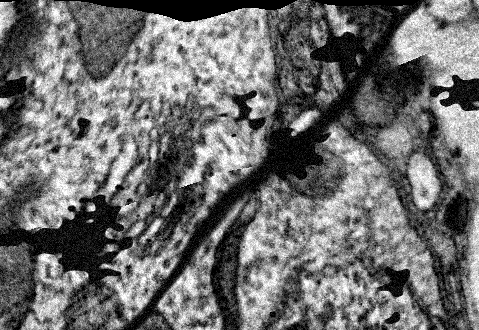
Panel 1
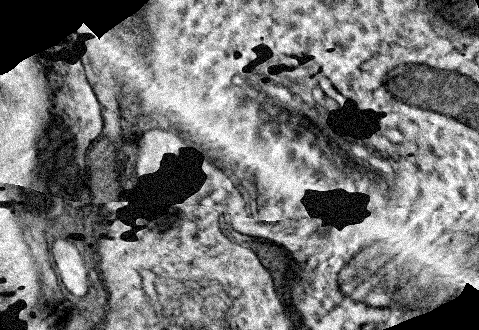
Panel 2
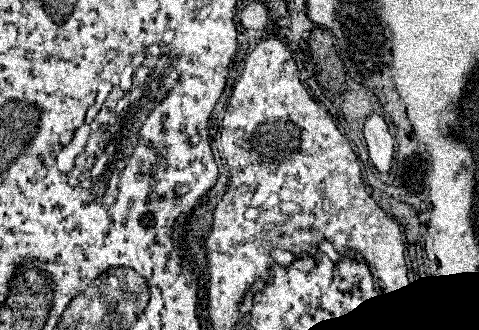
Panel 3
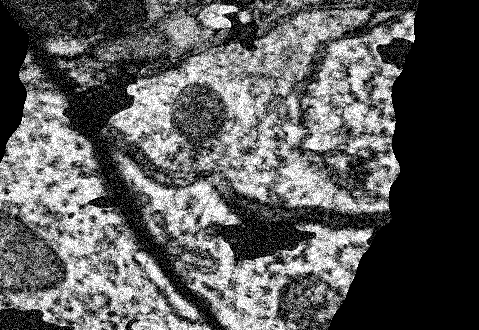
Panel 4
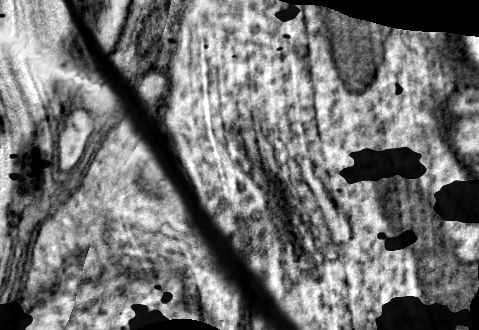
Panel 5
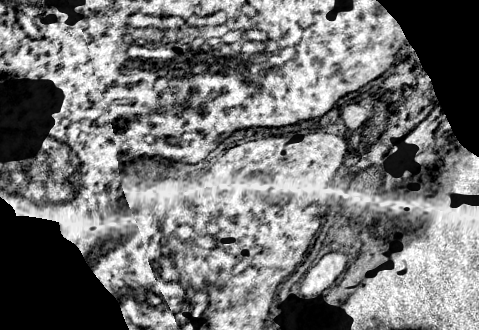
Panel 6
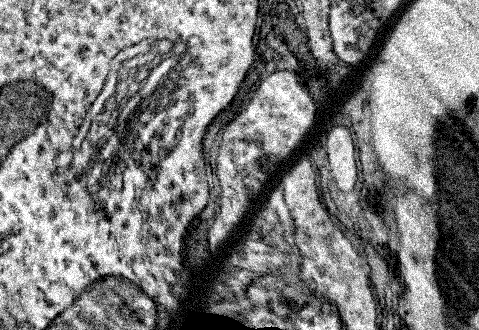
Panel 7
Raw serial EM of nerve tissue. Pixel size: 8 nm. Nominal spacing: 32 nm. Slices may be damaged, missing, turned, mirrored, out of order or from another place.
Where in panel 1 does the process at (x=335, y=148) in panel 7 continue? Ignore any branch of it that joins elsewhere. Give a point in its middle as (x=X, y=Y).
(x=424, y=177)

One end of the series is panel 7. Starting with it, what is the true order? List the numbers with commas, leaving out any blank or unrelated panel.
7, 2, 6, 3, 5, 4, 1

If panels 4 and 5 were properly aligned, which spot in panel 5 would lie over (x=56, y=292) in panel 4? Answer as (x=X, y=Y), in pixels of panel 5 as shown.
(x=375, y=87)

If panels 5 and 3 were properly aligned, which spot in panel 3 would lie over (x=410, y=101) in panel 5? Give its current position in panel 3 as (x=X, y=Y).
(x=8, y=30)

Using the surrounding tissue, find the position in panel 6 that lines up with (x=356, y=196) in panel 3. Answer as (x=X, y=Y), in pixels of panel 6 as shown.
(x=266, y=285)

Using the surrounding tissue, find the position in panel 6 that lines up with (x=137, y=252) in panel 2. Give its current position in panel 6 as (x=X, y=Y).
(x=274, y=229)

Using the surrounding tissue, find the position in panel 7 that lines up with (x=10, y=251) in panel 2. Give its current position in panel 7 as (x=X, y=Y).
(x=390, y=119)

